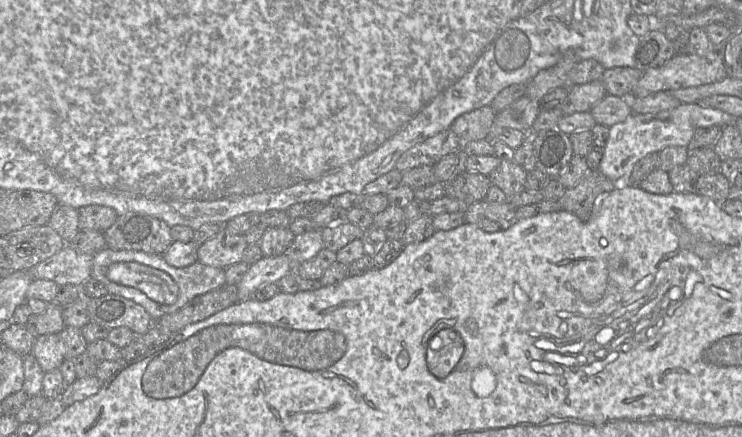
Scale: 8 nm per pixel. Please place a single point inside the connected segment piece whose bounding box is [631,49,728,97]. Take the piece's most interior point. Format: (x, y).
(686, 70)

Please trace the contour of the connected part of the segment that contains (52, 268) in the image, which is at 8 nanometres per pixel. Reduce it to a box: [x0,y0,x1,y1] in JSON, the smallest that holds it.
[28,244,92,286]

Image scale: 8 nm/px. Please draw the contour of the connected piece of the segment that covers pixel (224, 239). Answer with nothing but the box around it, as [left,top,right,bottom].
[198,228,248,268]

